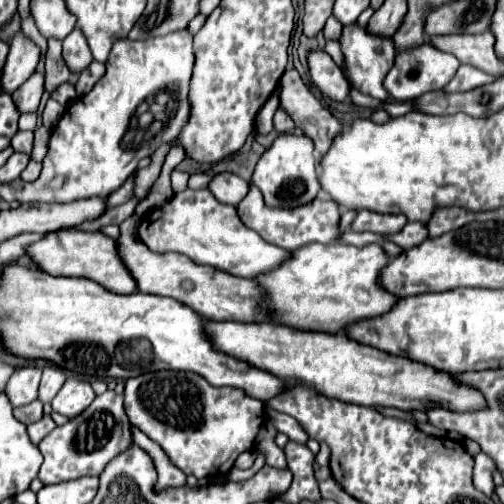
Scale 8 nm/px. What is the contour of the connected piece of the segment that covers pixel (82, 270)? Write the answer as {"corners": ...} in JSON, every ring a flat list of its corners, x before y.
{"corners":[[59,230,47,234,43,240,31,244,27,252,51,276,83,276,99,282,103,288,115,294,133,294,135,280,127,268,123,268,123,260,119,260,119,246,115,238,105,236,103,232,83,232,83,230]]}

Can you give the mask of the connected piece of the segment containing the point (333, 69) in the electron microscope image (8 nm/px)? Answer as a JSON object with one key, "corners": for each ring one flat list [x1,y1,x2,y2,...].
{"corners":[[317,50,309,54,309,72,313,84,321,90,321,94,329,96,335,102,345,102,349,98,349,82,327,52]]}

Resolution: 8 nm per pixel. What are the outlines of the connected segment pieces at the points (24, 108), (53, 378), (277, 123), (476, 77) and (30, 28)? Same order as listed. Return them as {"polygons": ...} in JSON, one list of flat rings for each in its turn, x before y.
{"polygons":[[[33,74,25,84,21,84,11,96,15,100,15,106,21,114,25,112,37,112,39,108,39,100,43,94,43,76,41,74]],[[47,362,43,368,43,378,41,378,41,386,39,386,39,400,51,402,63,384,65,384,63,368]],[[279,106,279,108,277,108,277,112,275,112,275,118,273,118,273,126,275,126,275,130,277,130,279,134,283,134,283,132,291,132,291,130,295,128,293,120,285,116,285,112,283,112,283,108,281,108,281,106]],[[461,64,455,78,445,86,445,92,465,92,465,90,477,88,481,84,489,84,493,80,495,80,495,76,489,76,477,68,467,66,467,64]],[[33,18,23,20,21,26,23,26,23,34,25,34,29,40,35,40,35,44,39,44,39,48,41,48,41,56,43,56,45,50,47,50,47,40,43,40,43,36,39,36,39,30,35,28]]]}

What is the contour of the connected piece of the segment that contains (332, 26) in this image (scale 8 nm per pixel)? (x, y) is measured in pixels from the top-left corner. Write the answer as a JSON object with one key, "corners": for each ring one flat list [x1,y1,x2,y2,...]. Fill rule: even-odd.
{"corners":[[331,16,323,28,323,34,325,38,333,38,333,40,339,40,339,34,341,34,341,28,343,24,339,24,339,20,335,20,335,16]]}

